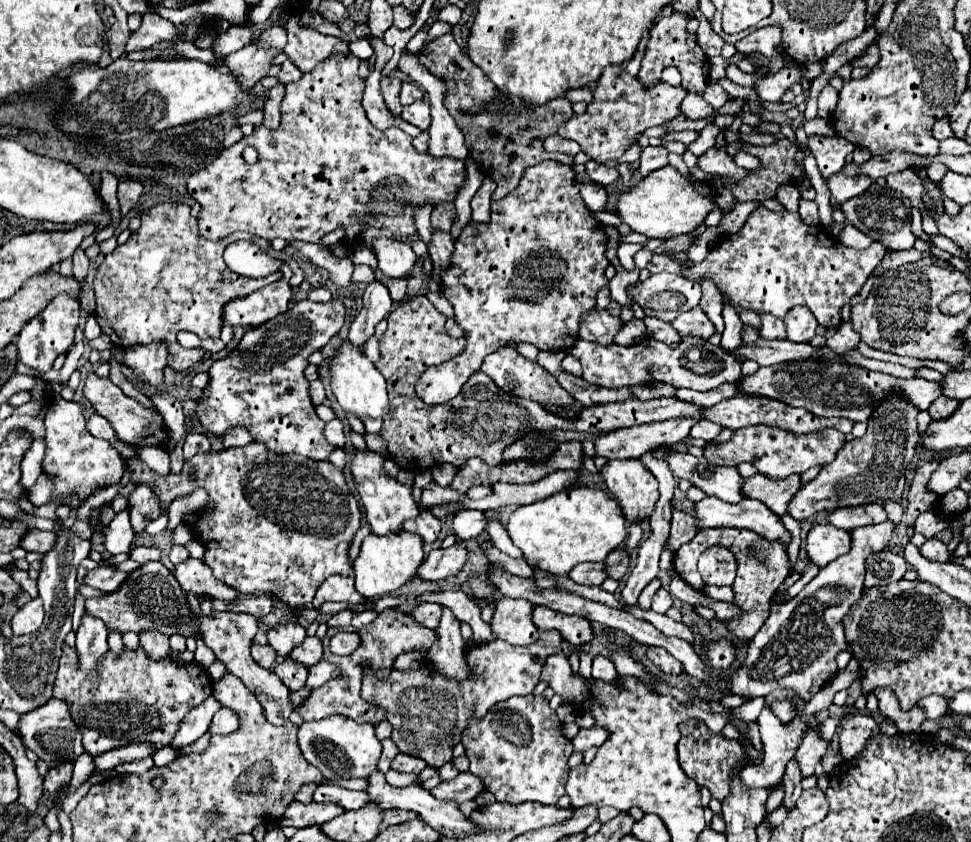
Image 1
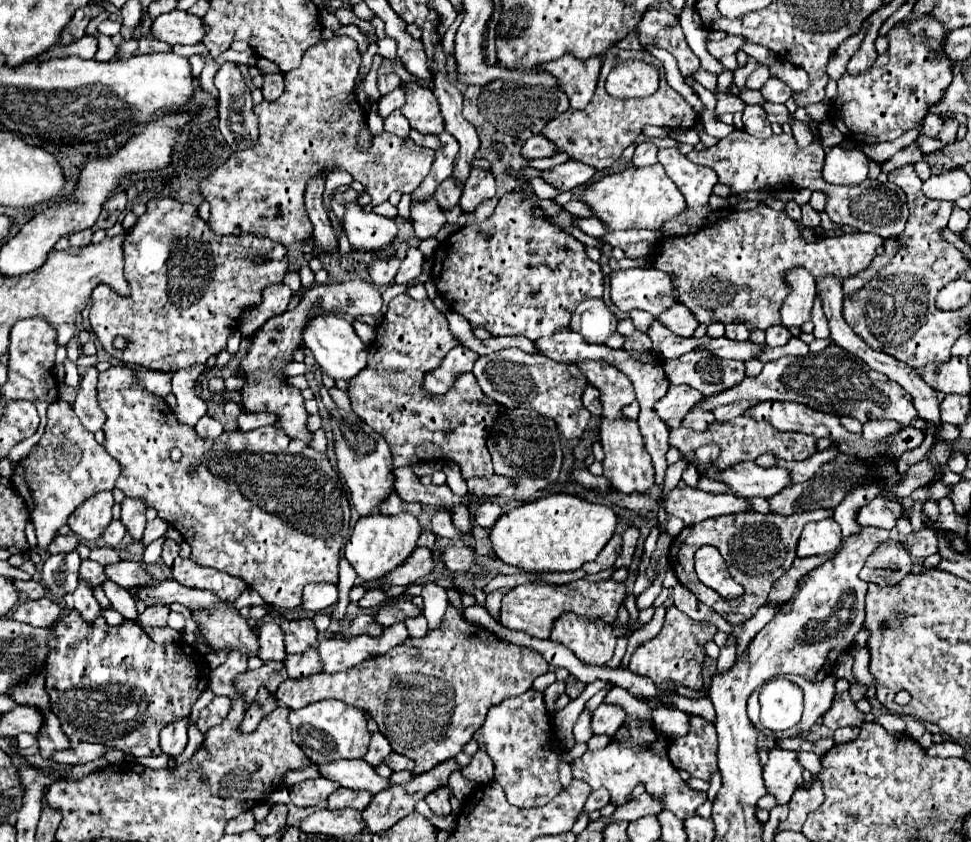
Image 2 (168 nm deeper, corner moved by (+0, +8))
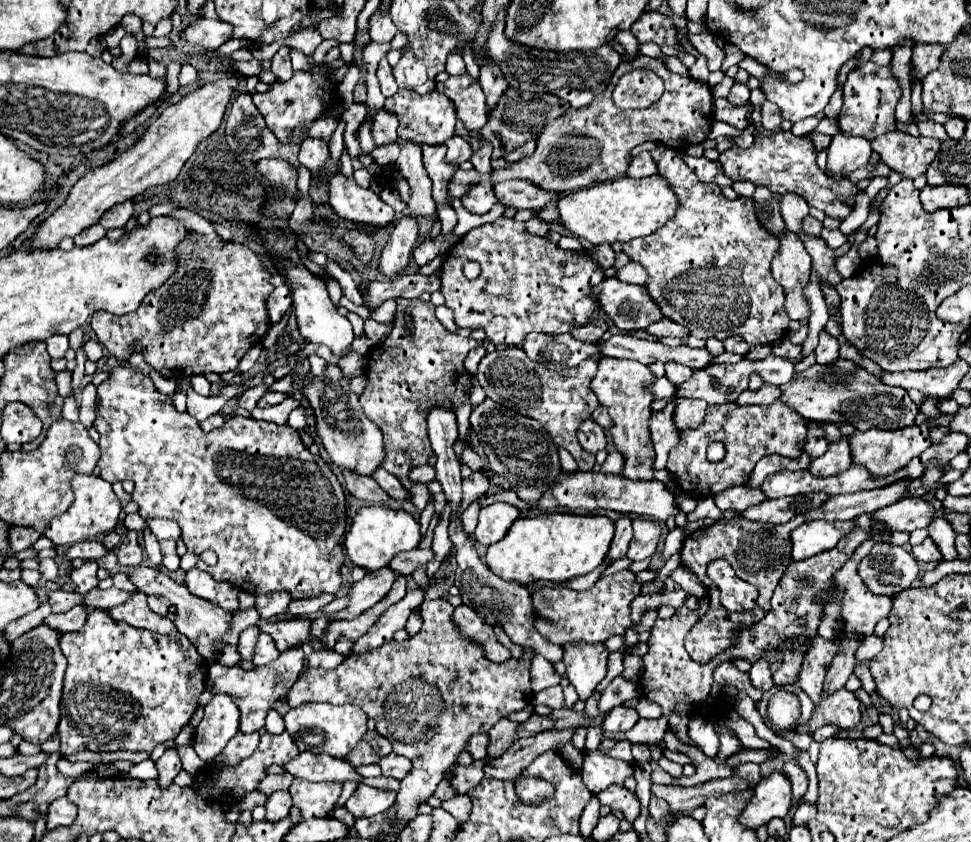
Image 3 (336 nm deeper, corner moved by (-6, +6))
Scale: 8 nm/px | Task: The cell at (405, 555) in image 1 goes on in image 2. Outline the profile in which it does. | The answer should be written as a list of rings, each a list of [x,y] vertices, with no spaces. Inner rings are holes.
[[[371,513],[369,517],[361,517],[345,543],[345,559],[353,565],[357,575],[365,581],[375,581],[385,577],[397,565],[401,565],[417,547],[419,539],[419,521],[411,513],[397,513],[397,515],[381,515]]]

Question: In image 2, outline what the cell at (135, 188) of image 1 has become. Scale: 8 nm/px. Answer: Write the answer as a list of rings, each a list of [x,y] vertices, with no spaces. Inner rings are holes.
[[[123,191],[111,195],[111,197],[105,201],[105,205],[103,205],[103,211],[101,211],[101,215],[99,215],[99,221],[93,225],[93,231],[113,227],[113,225],[119,221],[125,205],[127,205],[127,195],[125,195]]]

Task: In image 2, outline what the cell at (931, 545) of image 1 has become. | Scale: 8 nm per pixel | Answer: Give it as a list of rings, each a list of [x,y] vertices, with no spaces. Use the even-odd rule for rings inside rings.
[[[923,527],[921,531],[907,535],[905,547],[917,559],[929,557],[929,555],[937,553],[937,533],[933,533],[933,529],[929,529],[929,527]]]

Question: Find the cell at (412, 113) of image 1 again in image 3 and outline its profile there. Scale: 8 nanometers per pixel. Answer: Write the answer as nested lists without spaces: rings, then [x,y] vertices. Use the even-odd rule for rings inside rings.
[[[399,89],[395,97],[385,101],[385,109],[399,115],[399,139],[413,139],[415,143],[427,143],[427,145],[441,145],[455,133],[455,105],[449,97],[445,97],[439,91],[431,91],[425,95],[419,95],[411,89]]]

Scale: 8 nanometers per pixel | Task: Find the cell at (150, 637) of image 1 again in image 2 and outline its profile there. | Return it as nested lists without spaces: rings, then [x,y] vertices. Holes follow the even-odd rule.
[[[153,605],[139,615],[139,621],[145,627],[165,627],[167,615],[169,615],[169,605]]]

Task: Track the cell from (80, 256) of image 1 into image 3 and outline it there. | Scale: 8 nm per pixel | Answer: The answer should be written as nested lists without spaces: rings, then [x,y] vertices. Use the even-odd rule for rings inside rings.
[[[93,225],[93,227],[85,229],[79,237],[75,237],[75,245],[85,247],[85,245],[91,245],[91,243],[97,243],[101,237],[105,237],[105,229],[101,225]]]

